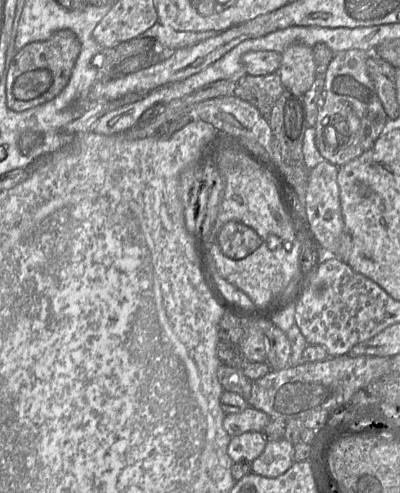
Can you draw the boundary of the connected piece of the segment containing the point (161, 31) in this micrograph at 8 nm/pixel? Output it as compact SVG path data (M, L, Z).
M157 22L140 37L156 40L164 49L174 51L179 48L192 46L200 41L214 37L222 31L189 32L176 31L169 26Z

